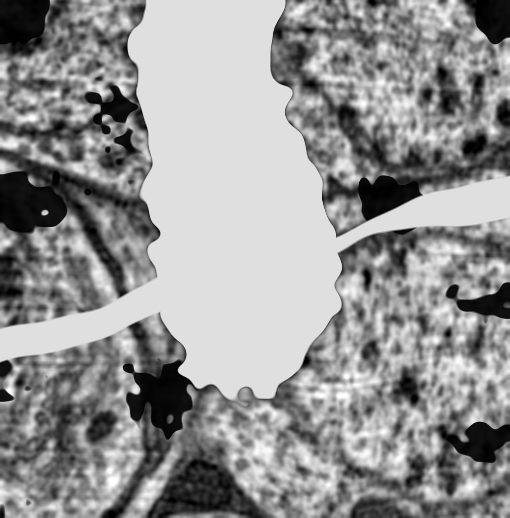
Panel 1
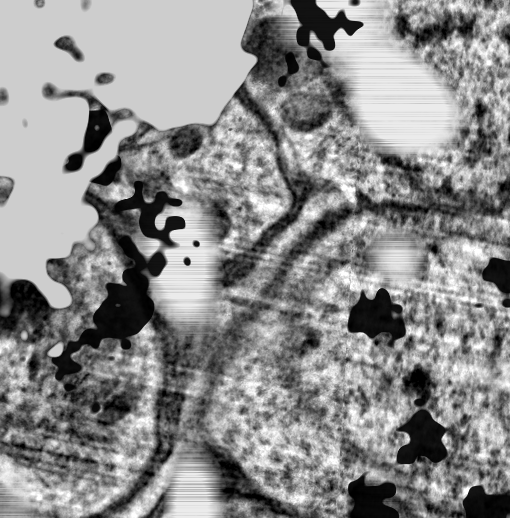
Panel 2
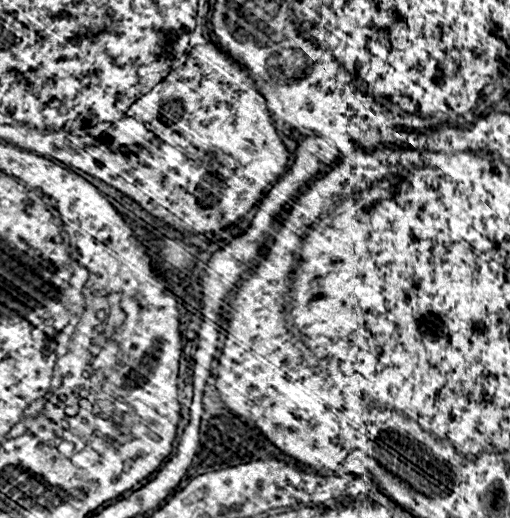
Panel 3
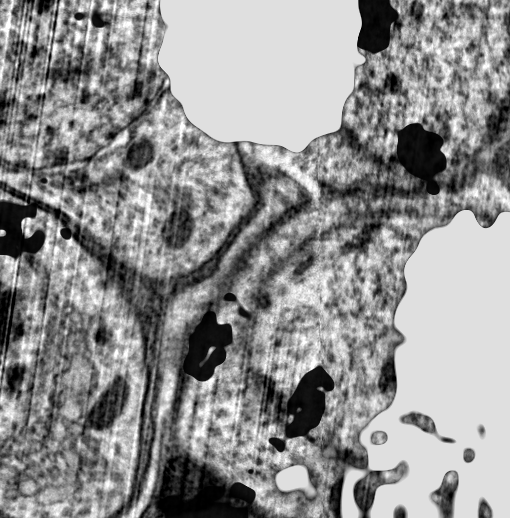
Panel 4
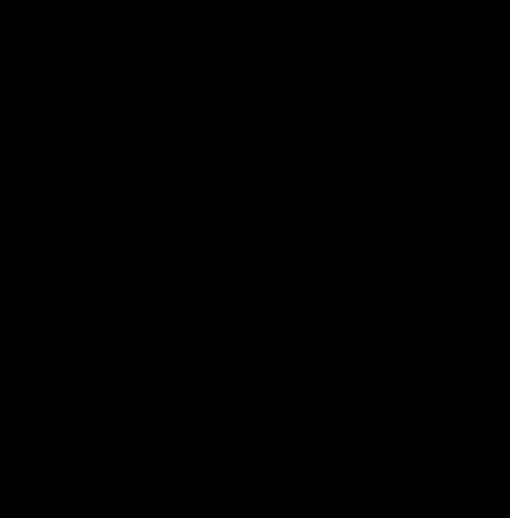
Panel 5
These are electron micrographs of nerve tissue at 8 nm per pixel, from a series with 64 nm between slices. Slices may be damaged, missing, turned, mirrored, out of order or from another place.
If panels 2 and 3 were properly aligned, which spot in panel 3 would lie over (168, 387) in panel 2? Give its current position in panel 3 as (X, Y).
(182, 354)

